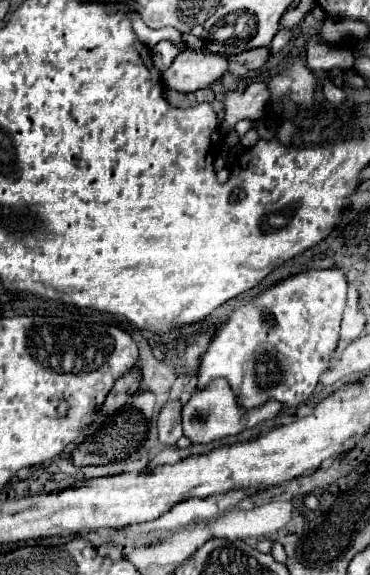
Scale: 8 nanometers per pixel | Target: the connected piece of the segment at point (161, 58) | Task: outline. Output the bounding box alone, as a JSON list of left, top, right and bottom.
[152,40,182,72]

